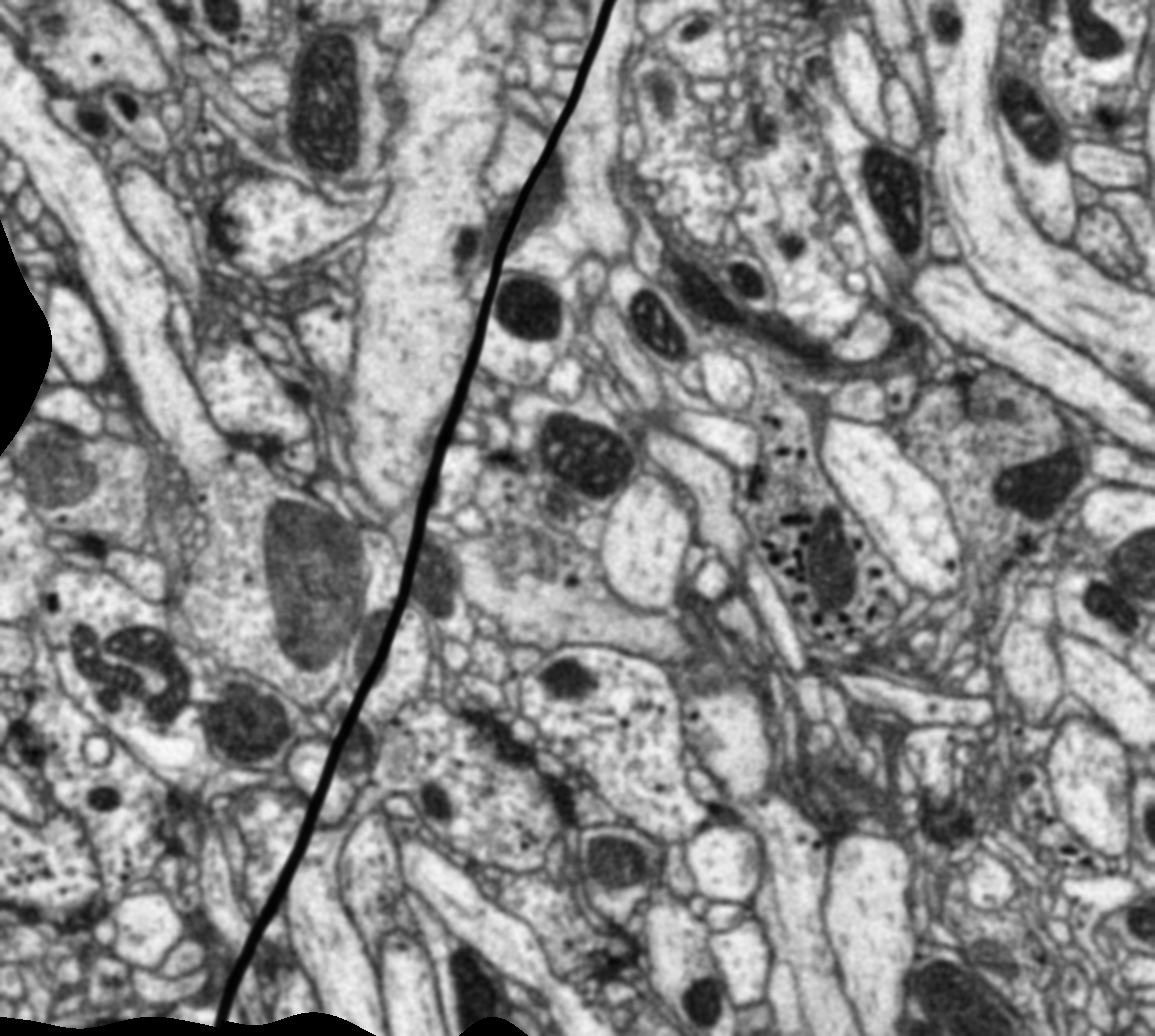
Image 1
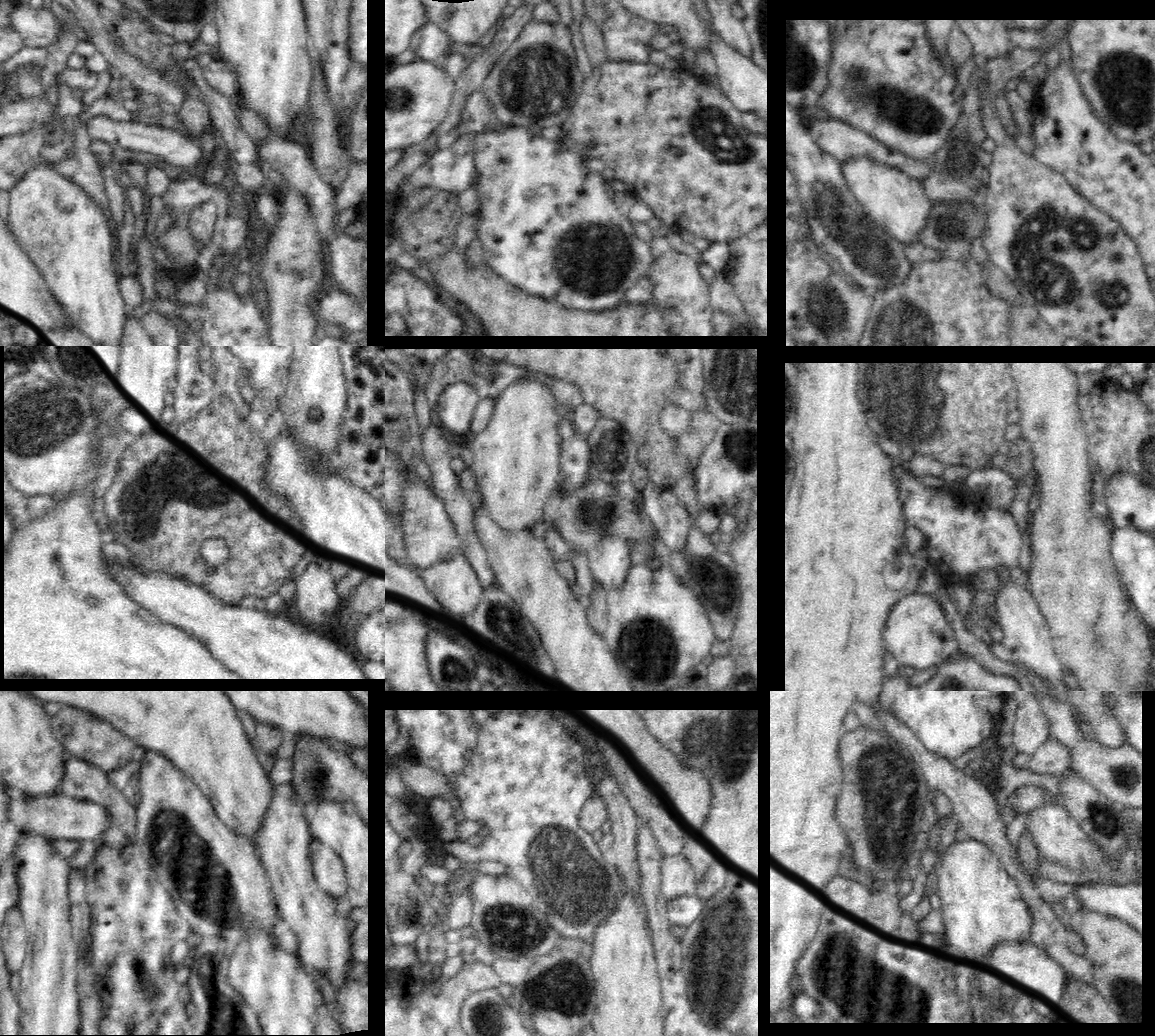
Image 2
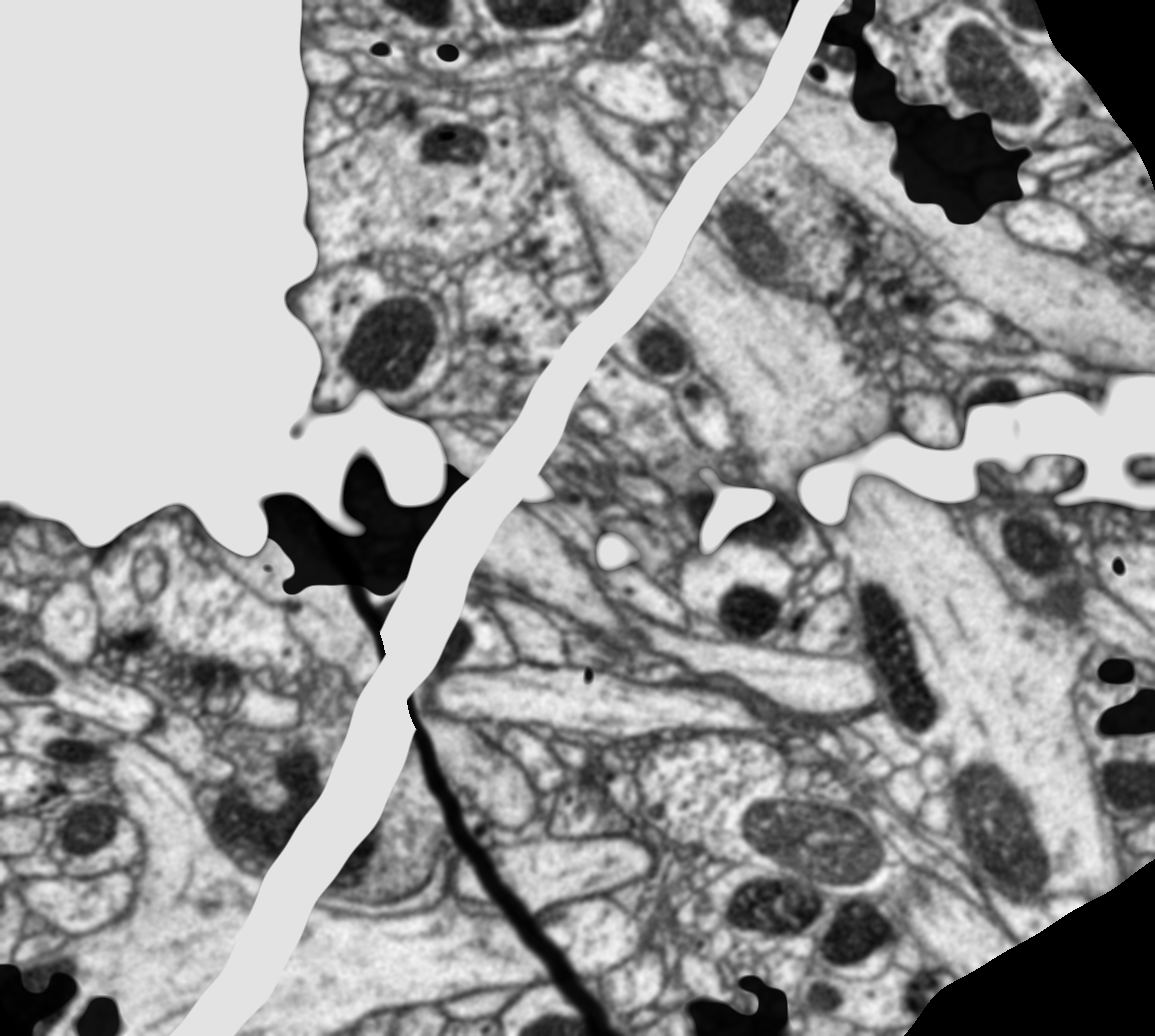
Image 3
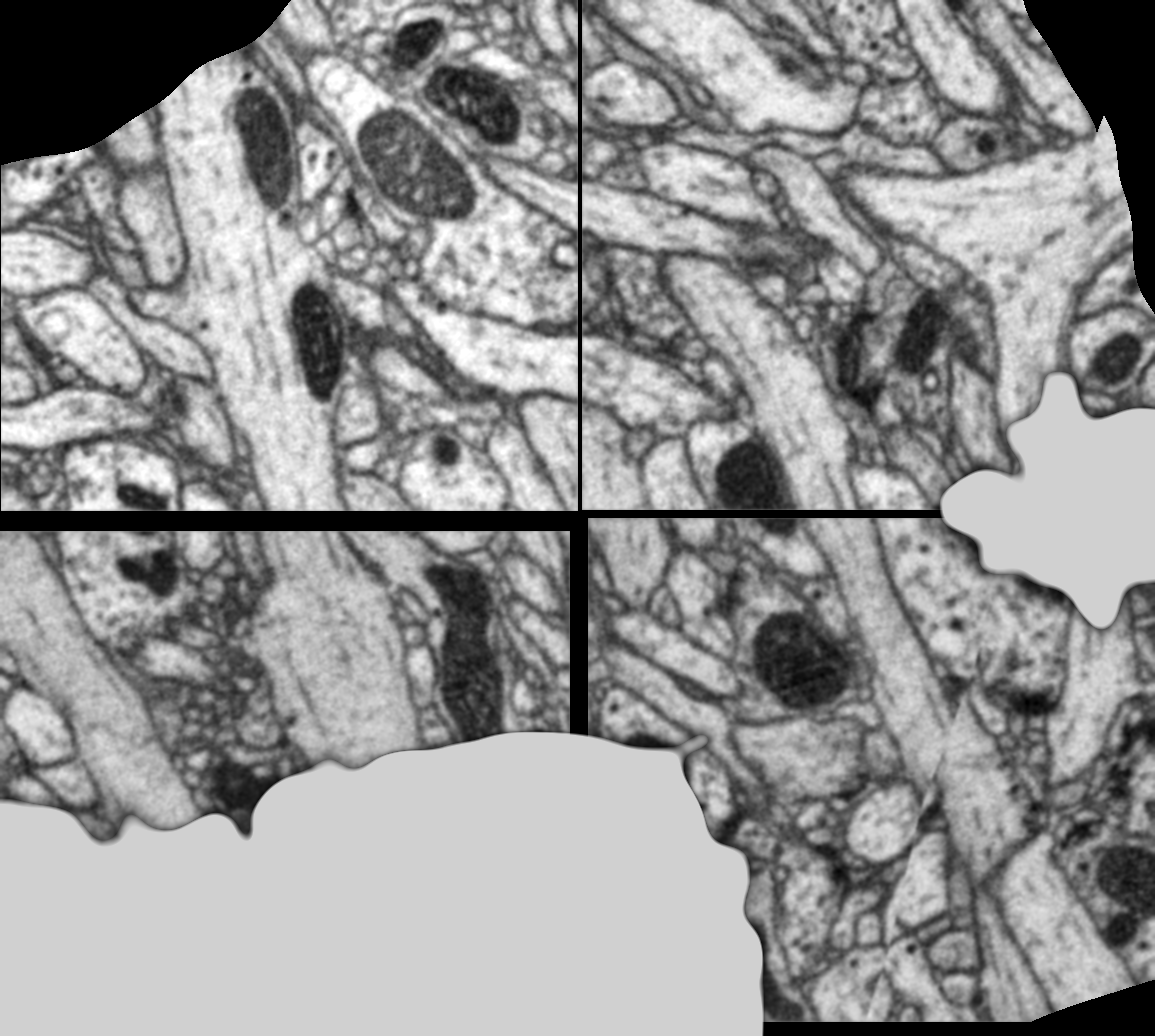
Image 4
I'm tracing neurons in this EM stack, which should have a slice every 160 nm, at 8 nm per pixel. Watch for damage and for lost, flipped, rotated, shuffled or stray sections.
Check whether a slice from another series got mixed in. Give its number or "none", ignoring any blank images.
none

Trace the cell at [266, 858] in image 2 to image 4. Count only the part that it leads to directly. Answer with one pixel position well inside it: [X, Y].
[816, 211]

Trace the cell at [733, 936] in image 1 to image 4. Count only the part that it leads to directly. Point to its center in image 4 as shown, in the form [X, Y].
[919, 895]

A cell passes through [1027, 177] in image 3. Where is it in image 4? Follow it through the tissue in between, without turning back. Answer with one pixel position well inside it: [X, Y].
[67, 780]

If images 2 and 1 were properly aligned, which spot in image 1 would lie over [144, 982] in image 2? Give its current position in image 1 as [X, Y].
[1080, 8]

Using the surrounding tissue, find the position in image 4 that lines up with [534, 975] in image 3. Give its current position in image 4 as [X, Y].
[822, 151]

